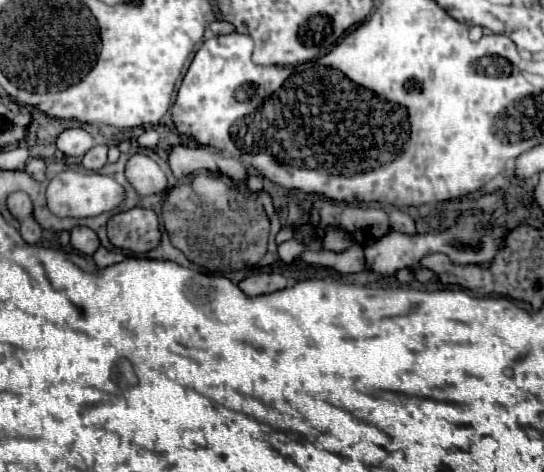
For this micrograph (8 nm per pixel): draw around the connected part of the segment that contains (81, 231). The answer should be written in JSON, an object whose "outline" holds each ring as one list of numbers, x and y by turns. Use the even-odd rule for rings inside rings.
{"outline":[[77,226,71,230,71,246,85,256,93,256,95,250,101,246,101,242,99,242,99,236,91,228]]}

